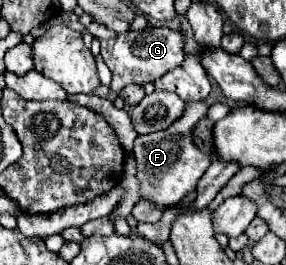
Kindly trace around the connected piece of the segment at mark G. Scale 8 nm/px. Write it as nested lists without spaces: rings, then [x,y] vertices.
[[[89,24],[87,28],[101,42],[101,56],[103,56],[105,64],[109,66],[109,70],[113,72],[113,82],[111,82],[113,92],[119,92],[121,88],[125,88],[129,84],[143,86],[145,82],[155,82],[163,74],[175,70],[185,58],[183,36],[179,32],[175,32],[175,30],[169,30],[169,28],[147,26],[141,32],[129,30],[125,34],[107,32],[99,24]]]

